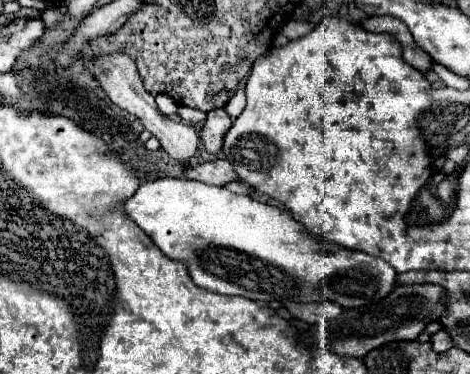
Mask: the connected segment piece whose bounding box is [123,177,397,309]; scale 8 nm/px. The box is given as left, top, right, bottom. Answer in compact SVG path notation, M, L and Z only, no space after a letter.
M155 179L145 181L137 193L125 201L125 213L151 237L151 241L169 257L189 267L193 281L213 293L239 295L253 301L299 301L299 303L337 303L353 309L385 299L397 281L397 271L385 263L371 261L361 251L339 247L333 241L313 237L287 211L265 205L253 197L231 193L225 187L213 187L191 179Z

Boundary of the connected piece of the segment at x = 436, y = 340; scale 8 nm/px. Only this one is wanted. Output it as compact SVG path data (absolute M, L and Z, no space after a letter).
M441 329L431 337L431 345L435 351L449 351L453 347L453 339L449 337L449 333L445 333L445 329Z

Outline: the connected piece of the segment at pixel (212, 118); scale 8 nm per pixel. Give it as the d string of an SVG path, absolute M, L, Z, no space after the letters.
M223 107L207 113L207 121L201 129L201 141L207 153L213 153L213 155L221 153L223 135L229 131L229 127L231 127L231 117Z

